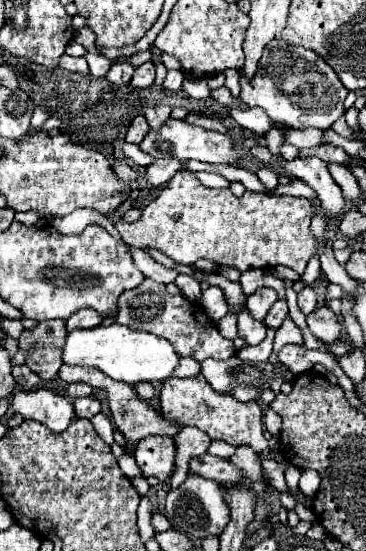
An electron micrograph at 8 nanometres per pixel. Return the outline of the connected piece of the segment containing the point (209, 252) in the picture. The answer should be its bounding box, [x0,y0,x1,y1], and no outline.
[115,172,315,274]

